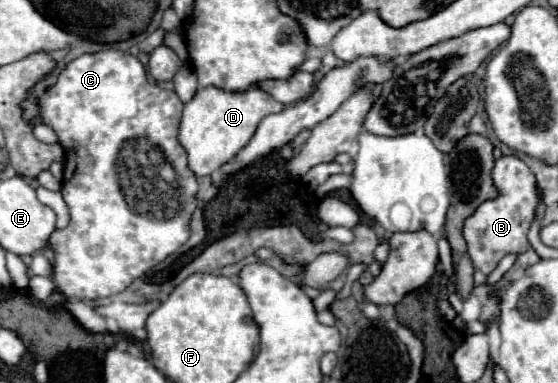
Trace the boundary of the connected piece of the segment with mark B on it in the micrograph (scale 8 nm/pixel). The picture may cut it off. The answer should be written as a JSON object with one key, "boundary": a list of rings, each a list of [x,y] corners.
{"boundary":[[[514,154],[502,156],[496,160],[492,178],[500,190],[500,196],[490,202],[480,204],[476,208],[476,212],[464,224],[464,240],[468,242],[468,254],[470,254],[476,270],[482,270],[484,274],[490,274],[506,254],[510,254],[510,252],[522,254],[530,248],[526,234],[532,224],[534,212],[536,212],[536,200],[538,200],[534,174]]]}

